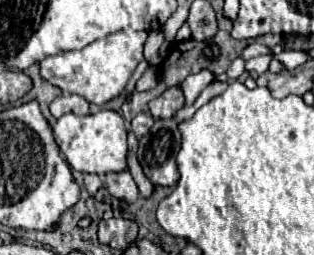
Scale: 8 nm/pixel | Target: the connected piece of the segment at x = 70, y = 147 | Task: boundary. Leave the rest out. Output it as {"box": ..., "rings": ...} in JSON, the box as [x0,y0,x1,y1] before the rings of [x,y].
{"box":[53,110,127,174],"rings":[[[101,110],[97,114],[77,116],[77,114],[63,114],[53,124],[55,142],[69,162],[69,166],[81,174],[95,172],[95,174],[109,174],[121,172],[127,168],[127,130],[121,114],[113,110]]]}

